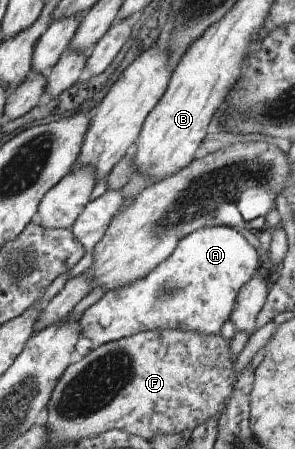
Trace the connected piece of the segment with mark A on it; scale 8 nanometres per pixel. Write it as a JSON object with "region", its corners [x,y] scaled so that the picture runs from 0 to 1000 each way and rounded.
{"region":[[[773,501],[692,506],[620,530],[590,566],[546,584],[488,619],[434,630],[403,644],[359,648],[353,659],[298,684],[271,713],[278,748],[315,757],[322,768],[349,768],[481,737],[556,733],[624,733],[678,737],[685,744],[746,742],[766,713],[783,713],[797,695],[814,644],[875,604],[875,566],[847,539],[807,517],[803,508]]]}

